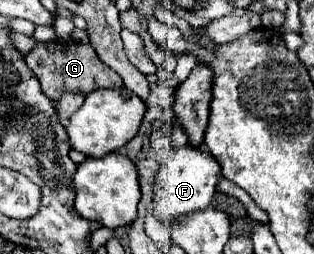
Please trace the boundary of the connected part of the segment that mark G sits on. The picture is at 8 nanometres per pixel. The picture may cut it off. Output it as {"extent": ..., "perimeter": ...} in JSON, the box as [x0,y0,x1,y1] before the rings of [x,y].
{"extent":[25,43,123,101],"perimeter":[[[37,43],[37,47],[29,55],[25,55],[25,63],[37,75],[37,79],[41,81],[43,93],[49,99],[55,99],[55,101],[67,89],[79,91],[79,93],[89,93],[89,91],[95,91],[99,87],[109,87],[109,89],[123,87],[121,77],[97,57],[97,53],[93,51],[93,47],[89,43],[87,45],[73,43],[73,45],[67,45],[67,47],[53,49],[53,51],[47,51],[47,43]]]}

